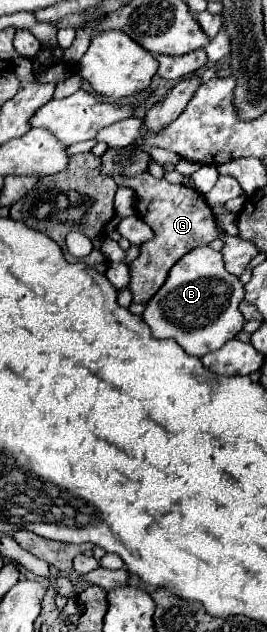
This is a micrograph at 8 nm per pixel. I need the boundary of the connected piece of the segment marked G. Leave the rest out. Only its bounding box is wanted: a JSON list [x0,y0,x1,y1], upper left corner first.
[123,172,219,304]

